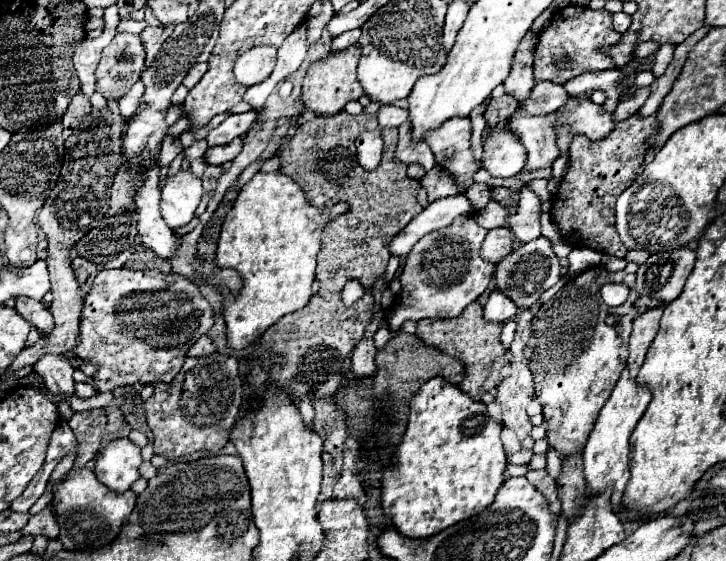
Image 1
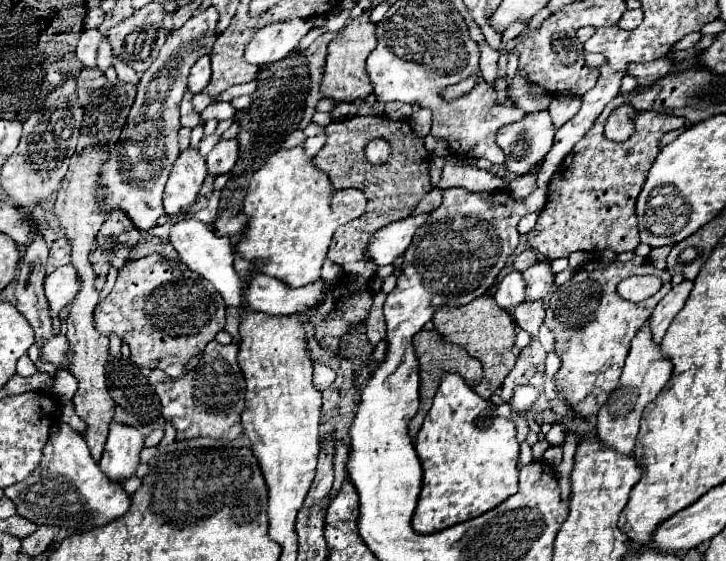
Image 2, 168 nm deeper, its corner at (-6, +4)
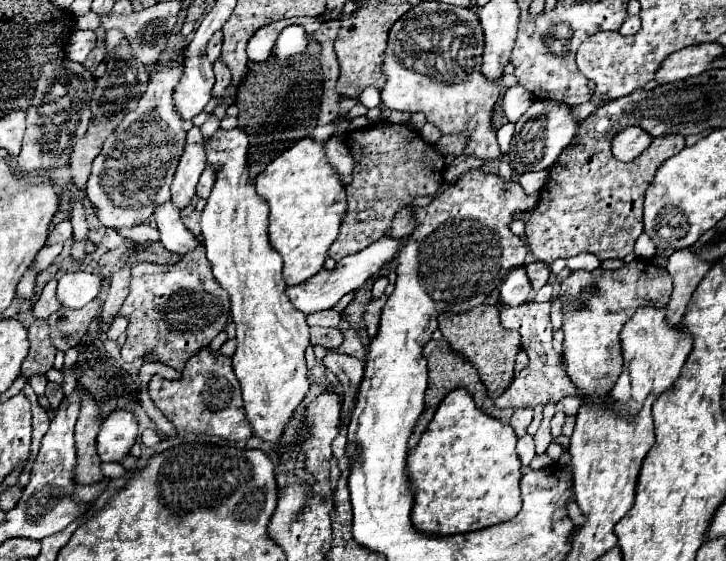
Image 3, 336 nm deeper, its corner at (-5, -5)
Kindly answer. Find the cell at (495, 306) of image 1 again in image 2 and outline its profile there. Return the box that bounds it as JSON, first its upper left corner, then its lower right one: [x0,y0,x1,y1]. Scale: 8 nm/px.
[494,270,526,312]

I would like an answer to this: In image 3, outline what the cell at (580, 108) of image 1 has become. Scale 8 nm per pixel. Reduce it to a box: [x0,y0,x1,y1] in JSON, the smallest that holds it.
[611,127,653,161]

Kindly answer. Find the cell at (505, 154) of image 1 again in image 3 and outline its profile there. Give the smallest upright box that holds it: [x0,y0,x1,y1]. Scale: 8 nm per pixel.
[505,101,579,173]

